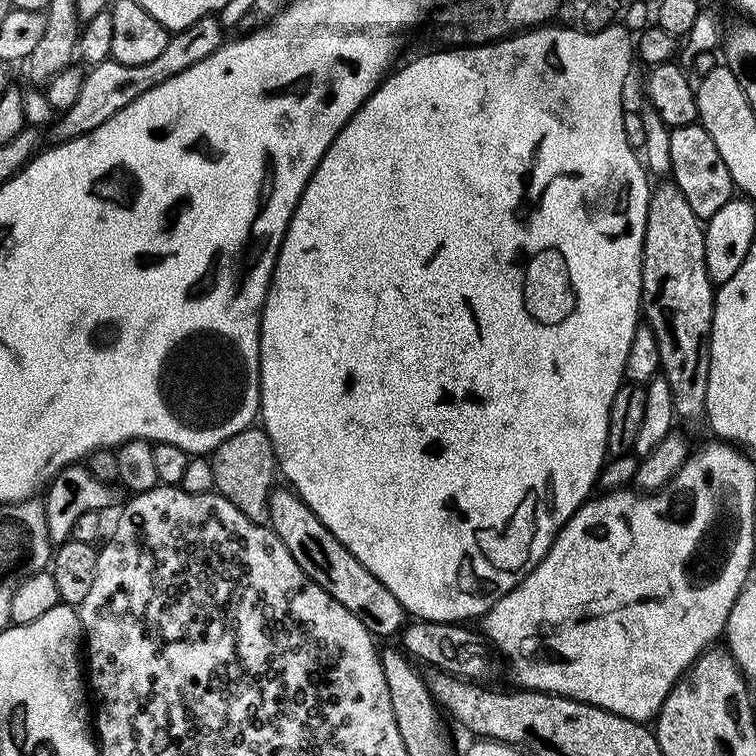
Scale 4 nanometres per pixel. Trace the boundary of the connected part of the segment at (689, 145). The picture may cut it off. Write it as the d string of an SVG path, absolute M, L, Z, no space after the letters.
M699 122L678 126L670 131L670 173L671 183L686 194L686 202L690 202L690 210L701 222L707 222L726 206L726 202L734 199L734 185L730 178L730 170L726 170L726 162L722 162L722 154L718 154L718 146L714 146L714 138L706 134Z

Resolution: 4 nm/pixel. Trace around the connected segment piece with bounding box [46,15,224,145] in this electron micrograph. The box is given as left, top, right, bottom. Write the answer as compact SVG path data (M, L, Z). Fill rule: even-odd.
M215 15L204 16L198 22L188 28L177 31L169 37L165 50L154 61L144 63L142 66L128 67L124 63L118 63L114 59L104 63L93 65L86 73L78 92L75 104L61 113L61 118L52 129L46 132L46 138L51 145L64 144L72 141L82 134L91 133L101 124L113 117L118 110L132 104L135 98L141 96L146 90L160 85L164 81L177 76L182 70L196 65L208 57L214 50L224 43L223 25Z

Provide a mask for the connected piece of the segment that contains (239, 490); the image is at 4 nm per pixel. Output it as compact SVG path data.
M249 426L238 434L230 434L226 442L222 442L210 453L210 460L211 487L222 498L226 498L226 502L238 506L238 510L242 510L246 518L250 518L255 524L264 524L268 519L268 499L278 480L278 465L274 446L263 427Z

